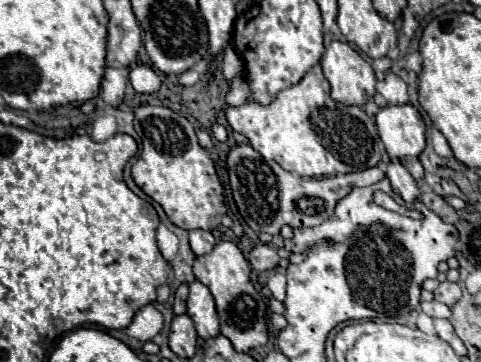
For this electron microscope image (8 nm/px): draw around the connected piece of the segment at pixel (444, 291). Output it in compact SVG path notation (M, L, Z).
M445 280L445 282L439 284L439 288L433 294L435 294L435 300L439 300L439 302L443 302L443 304L447 304L451 308L461 298L461 286L455 284L455 282Z

